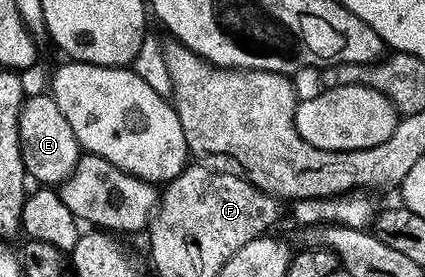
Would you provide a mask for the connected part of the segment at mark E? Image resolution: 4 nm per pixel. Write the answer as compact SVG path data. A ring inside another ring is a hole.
M48 92L36 94L33 98L32 95L25 97L20 115L20 143L24 149L24 168L29 179L36 184L59 184L67 180L82 153L79 140L70 124L66 124L66 116L62 116L58 104Z

